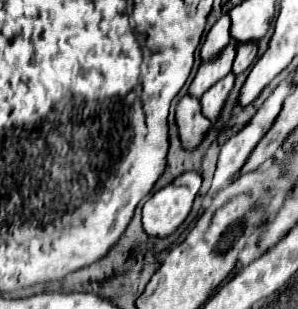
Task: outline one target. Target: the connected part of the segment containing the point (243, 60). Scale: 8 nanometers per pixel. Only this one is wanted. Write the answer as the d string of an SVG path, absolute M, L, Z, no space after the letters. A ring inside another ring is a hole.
M240 43L236 47L236 59L234 59L234 65L232 65L232 73L238 77L242 71L246 71L254 59L256 59L256 43Z

